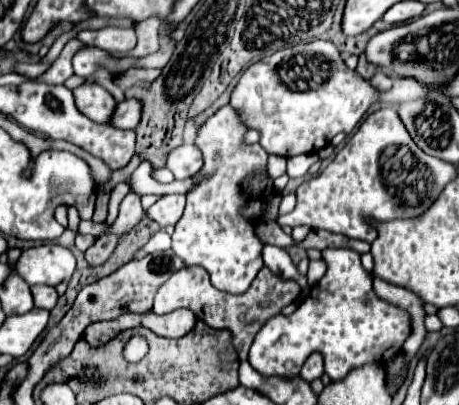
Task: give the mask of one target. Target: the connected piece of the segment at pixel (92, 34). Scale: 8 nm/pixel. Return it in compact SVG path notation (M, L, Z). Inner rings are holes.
M101 28L101 30L83 30L77 34L77 38L85 44L99 46L107 52L121 52L127 54L137 46L135 28Z

